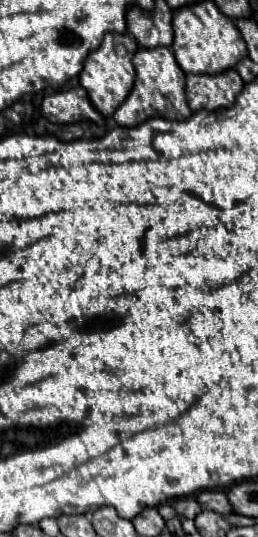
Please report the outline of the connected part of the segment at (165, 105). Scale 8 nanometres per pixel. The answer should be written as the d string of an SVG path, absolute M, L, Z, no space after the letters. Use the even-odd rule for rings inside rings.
M154 47L154 49L138 49L134 59L134 69L136 69L136 81L126 97L126 101L114 111L114 121L122 127L134 127L140 121L160 115L172 121L184 121L192 115L192 111L186 105L184 97L184 71L178 67L172 51L168 47Z

